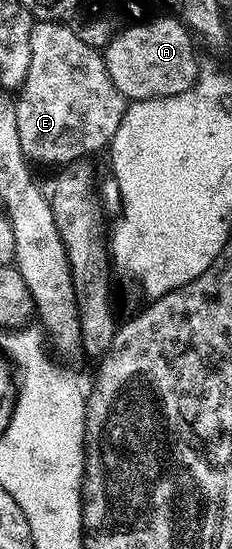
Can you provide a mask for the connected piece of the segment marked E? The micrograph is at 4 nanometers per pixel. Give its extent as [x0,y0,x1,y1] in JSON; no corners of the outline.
[16,22,126,166]

